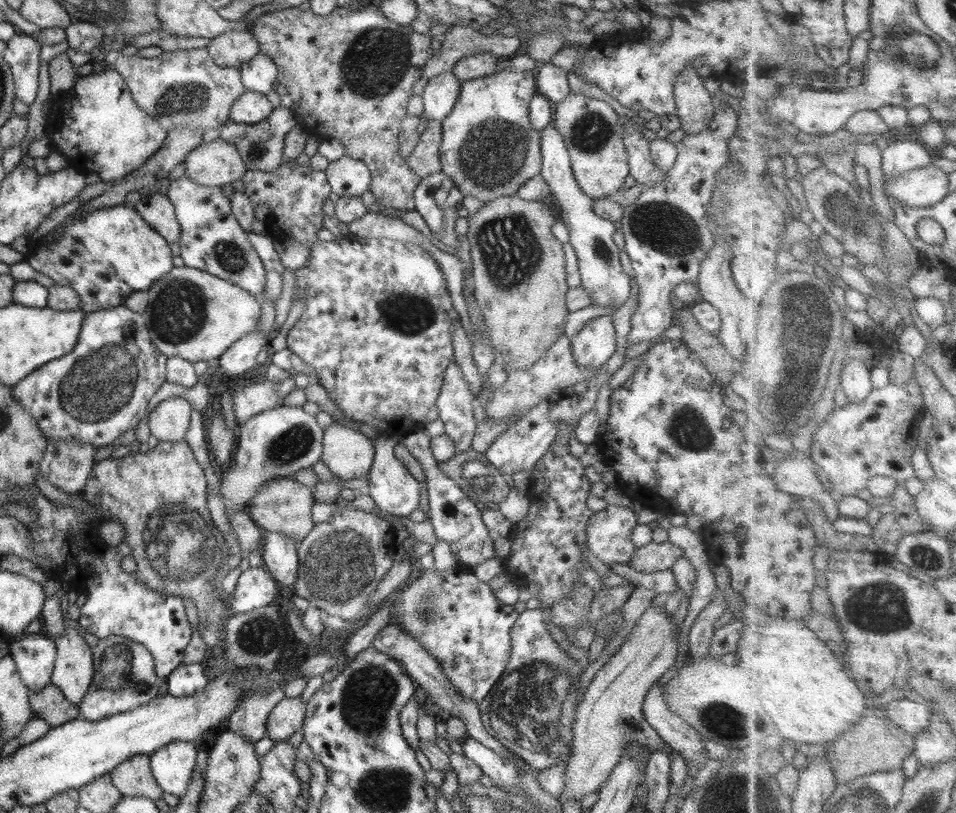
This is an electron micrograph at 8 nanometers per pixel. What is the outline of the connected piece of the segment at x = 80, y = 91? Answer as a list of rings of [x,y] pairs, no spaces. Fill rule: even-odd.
[[[113,69],[78,76],[74,87],[70,91],[70,112],[62,104],[60,112],[54,111],[56,118],[56,130],[49,137],[59,153],[62,153],[70,167],[77,168],[78,171],[96,172],[103,182],[118,182],[128,174],[139,170],[148,162],[148,158],[154,156],[164,144],[166,136],[170,132],[162,129],[156,118],[148,116],[147,113],[136,104],[132,95],[127,89],[124,78]]]

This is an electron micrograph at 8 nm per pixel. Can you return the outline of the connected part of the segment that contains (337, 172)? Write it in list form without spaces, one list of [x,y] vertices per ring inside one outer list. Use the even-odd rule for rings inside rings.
[[[344,155],[329,165],[324,171],[331,193],[341,196],[362,196],[370,190],[372,172],[361,160]]]

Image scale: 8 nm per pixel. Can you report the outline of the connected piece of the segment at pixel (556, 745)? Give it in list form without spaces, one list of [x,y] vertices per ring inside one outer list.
[[[548,608],[524,609],[519,613],[510,631],[512,649],[506,671],[484,700],[478,702],[484,728],[537,771],[548,769],[560,761],[567,761],[570,756],[570,745],[573,743],[570,723],[576,716],[577,700],[581,700],[581,696],[574,693],[585,668],[585,664],[570,658],[552,638],[548,627],[551,618],[552,614]]]

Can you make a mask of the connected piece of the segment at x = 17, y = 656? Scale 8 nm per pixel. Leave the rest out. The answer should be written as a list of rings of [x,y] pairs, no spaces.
[[[26,633],[11,640],[10,655],[16,672],[30,691],[46,688],[51,684],[57,658],[56,644],[44,633]]]

